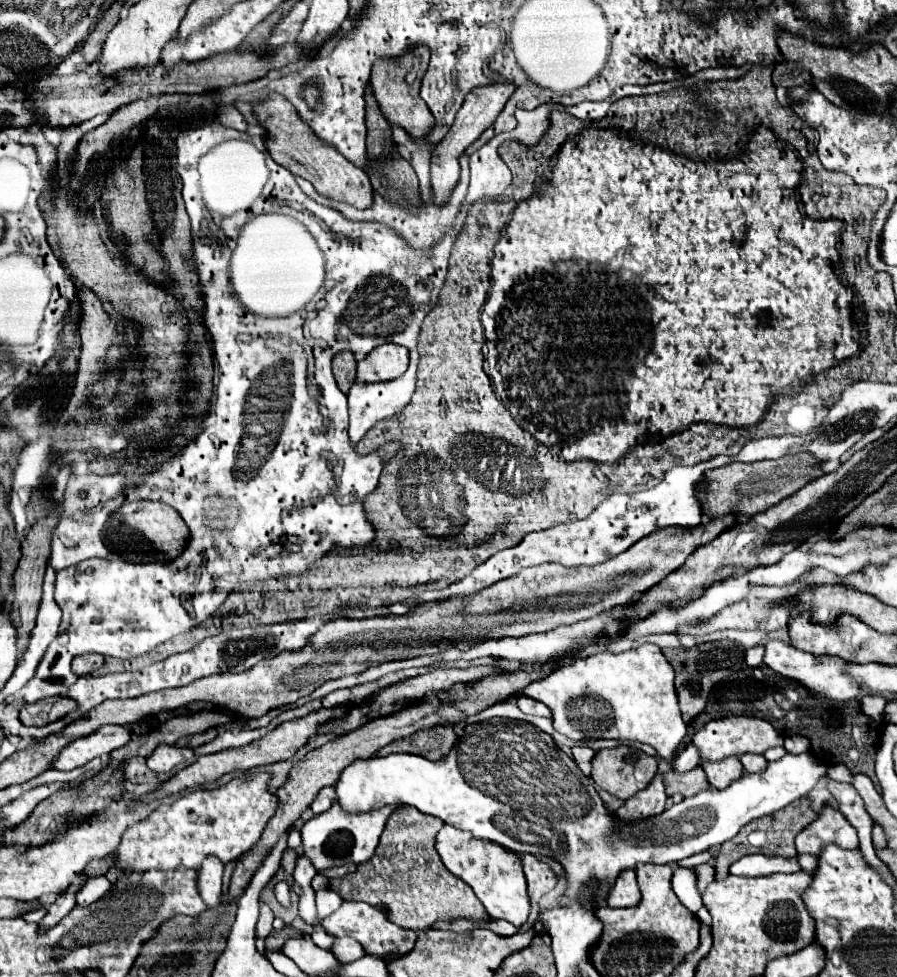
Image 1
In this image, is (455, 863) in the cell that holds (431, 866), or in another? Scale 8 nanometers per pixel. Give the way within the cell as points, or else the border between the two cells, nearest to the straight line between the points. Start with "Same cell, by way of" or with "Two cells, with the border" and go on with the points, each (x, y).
Two cells, with the border (444, 823), (444, 826), (437, 834), (435, 848), (445, 868), (451, 874), (454, 874), (457, 878), (471, 886), (475, 896), (483, 903), (485, 909)

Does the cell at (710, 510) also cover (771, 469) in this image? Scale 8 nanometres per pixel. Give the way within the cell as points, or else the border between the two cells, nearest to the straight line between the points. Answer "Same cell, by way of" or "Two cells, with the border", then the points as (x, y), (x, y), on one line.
Same cell, by way of (737, 476)

